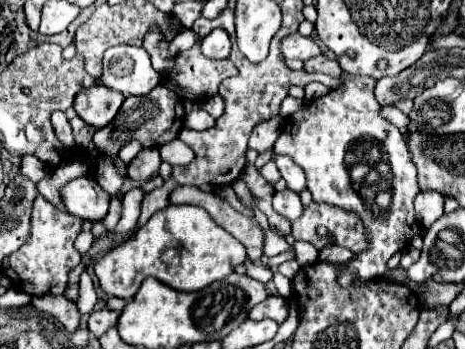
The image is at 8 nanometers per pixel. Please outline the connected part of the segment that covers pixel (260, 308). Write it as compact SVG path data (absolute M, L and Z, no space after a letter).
M266 297L262 303L250 309L248 313L250 319L260 321L260 319L274 319L278 325L286 321L288 317L288 303L284 297Z

